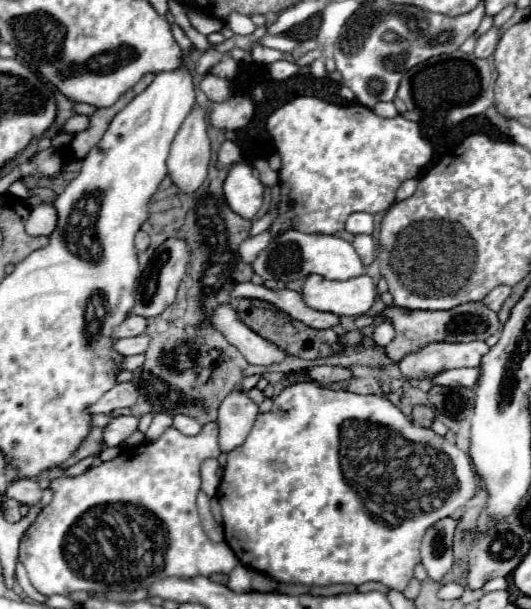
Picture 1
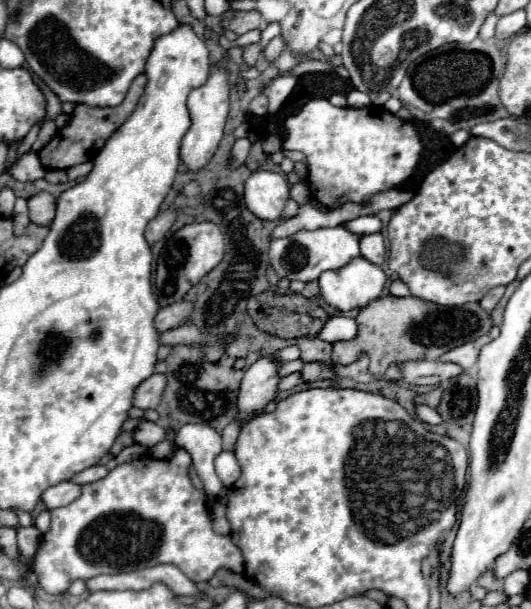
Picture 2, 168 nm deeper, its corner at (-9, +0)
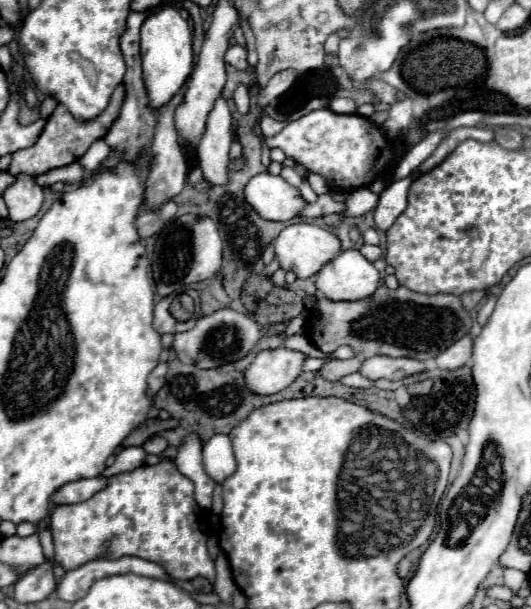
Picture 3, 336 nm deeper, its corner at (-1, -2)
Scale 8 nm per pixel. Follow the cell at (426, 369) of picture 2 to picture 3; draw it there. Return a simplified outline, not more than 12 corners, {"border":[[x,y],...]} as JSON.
{"border":[[372,356],[360,366],[370,380],[400,380],[422,370],[412,358]]}

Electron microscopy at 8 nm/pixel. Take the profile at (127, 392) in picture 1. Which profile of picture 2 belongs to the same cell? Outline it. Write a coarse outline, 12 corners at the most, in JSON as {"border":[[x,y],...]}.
{"border":[[152,374],[134,390],[134,406],[156,408],[164,374]]}

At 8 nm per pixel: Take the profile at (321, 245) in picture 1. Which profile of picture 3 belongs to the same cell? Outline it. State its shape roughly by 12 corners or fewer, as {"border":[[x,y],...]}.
{"border":[[316,224],[286,226],[274,242],[282,270],[314,276],[340,254]]}

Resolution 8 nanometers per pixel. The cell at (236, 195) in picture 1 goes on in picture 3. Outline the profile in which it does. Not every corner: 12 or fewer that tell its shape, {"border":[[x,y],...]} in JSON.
{"border":[[268,172],[246,184],[248,204],[268,220],[306,206],[298,188]]}

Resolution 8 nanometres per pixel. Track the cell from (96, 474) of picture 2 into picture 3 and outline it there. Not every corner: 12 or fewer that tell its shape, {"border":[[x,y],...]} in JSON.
{"border":[[140,446],[124,448],[116,462],[102,472],[114,476],[144,464],[146,452]]}

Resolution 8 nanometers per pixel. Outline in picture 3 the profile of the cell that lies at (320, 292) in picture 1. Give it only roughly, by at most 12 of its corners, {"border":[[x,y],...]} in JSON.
{"border":[[344,250],[316,278],[330,300],[362,300],[380,274],[358,250]]}

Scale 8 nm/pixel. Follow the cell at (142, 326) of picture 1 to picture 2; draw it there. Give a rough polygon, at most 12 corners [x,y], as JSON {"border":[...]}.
{"border":[[176,302],[162,308],[154,328],[166,332],[184,324],[190,302]]}

